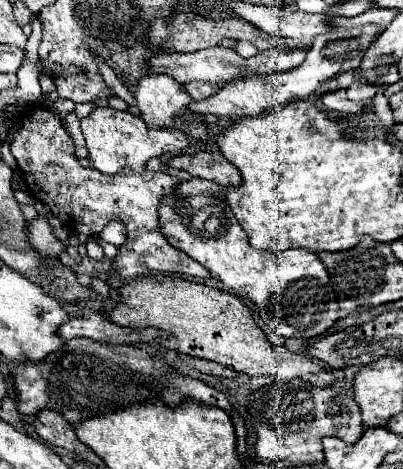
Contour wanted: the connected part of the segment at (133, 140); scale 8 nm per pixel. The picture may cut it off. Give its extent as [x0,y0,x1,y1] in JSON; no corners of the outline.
[81,108,189,176]

